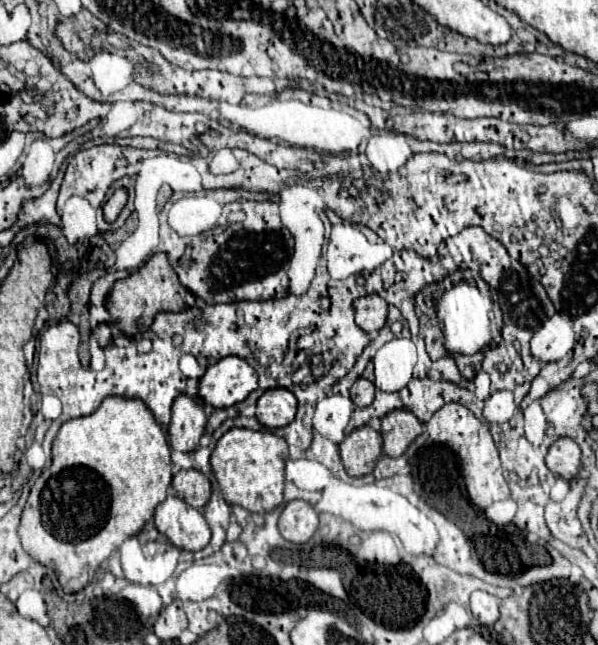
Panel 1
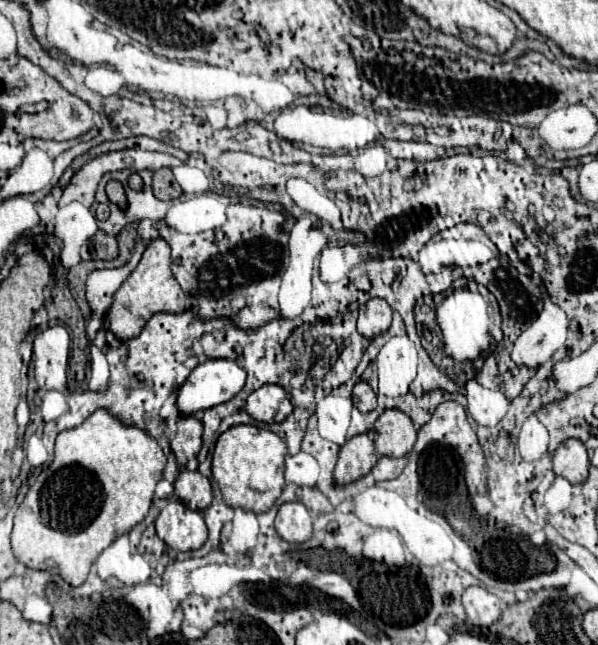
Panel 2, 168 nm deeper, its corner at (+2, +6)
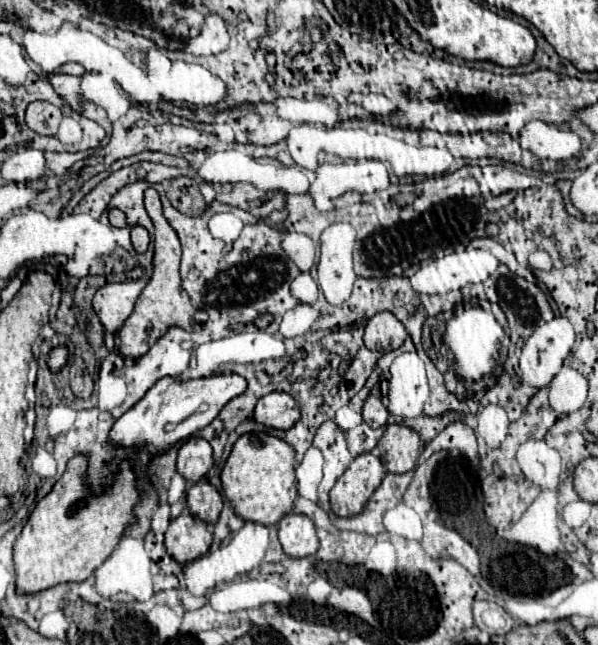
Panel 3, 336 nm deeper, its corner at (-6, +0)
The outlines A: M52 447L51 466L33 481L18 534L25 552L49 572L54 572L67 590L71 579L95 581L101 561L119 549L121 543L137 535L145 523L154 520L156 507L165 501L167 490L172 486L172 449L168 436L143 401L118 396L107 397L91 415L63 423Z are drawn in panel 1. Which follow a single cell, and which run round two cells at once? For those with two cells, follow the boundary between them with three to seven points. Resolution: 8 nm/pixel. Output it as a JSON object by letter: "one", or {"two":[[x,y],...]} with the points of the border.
{"A":"one"}

